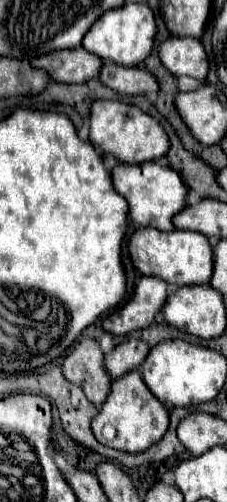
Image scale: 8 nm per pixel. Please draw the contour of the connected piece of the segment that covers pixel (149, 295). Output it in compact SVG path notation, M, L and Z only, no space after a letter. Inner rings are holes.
M143 276L137 282L131 300L121 310L113 312L103 322L103 328L115 336L123 336L133 330L151 326L157 314L161 312L161 306L165 304L167 292L169 292L169 284L165 280Z

